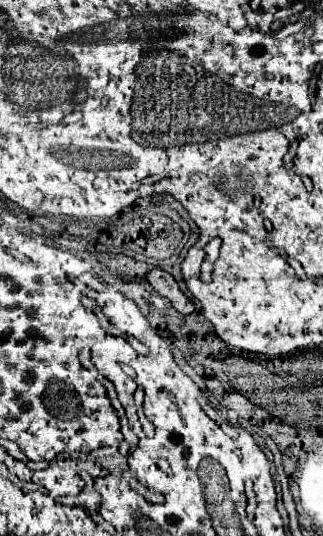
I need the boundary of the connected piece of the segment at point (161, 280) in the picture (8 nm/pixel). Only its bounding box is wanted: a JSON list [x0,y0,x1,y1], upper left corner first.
[145,268,195,314]

